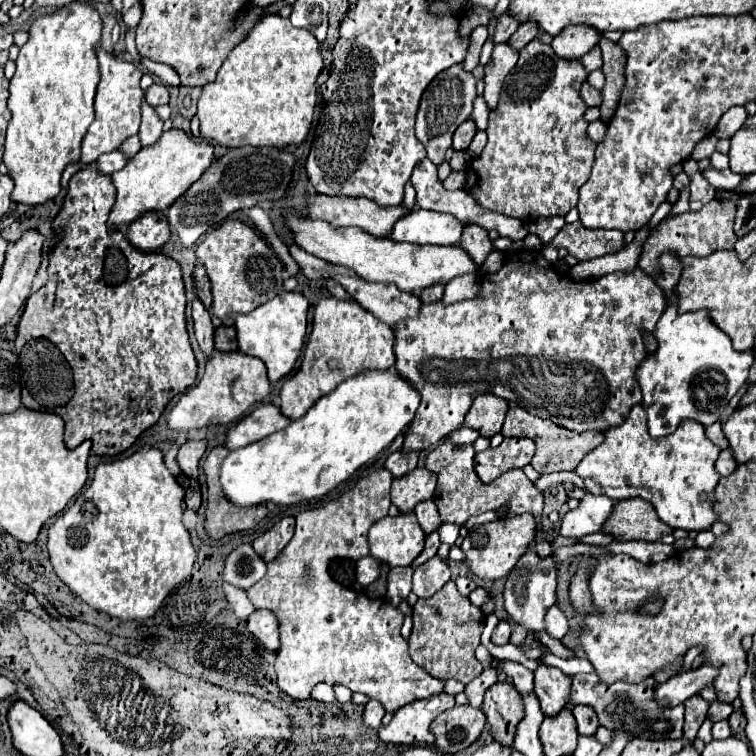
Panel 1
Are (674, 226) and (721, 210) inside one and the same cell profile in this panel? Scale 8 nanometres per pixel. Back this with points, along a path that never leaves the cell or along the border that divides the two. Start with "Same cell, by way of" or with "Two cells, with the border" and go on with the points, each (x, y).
Same cell, by way of (674, 225)

